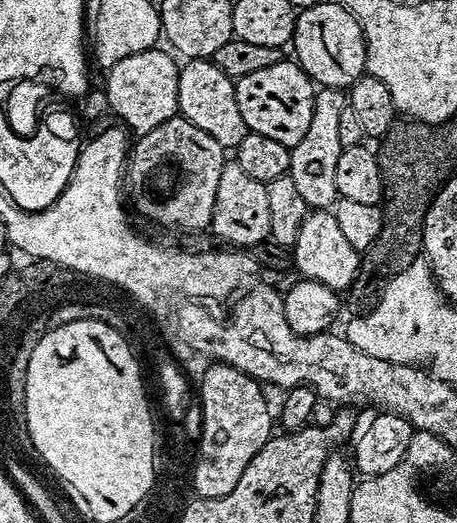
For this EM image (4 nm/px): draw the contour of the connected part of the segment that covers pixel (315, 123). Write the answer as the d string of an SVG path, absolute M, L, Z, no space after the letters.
M320 89L313 104L313 120L309 120L305 136L301 136L299 143L291 147L290 176L308 208L330 207L337 197L337 159L344 148L339 138L339 117L348 102L348 95L342 90Z

